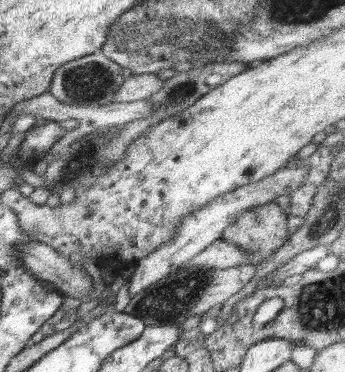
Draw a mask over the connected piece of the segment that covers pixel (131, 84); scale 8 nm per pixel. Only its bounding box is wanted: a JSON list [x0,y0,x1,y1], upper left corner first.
[113,74,164,102]

